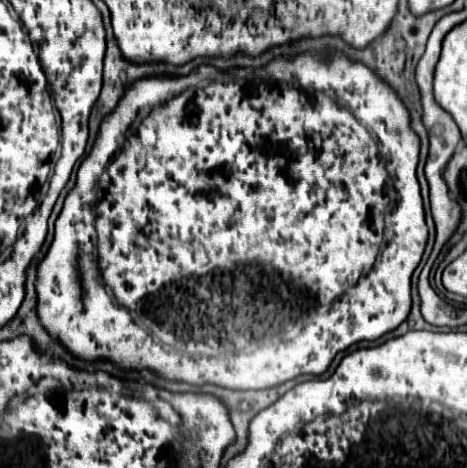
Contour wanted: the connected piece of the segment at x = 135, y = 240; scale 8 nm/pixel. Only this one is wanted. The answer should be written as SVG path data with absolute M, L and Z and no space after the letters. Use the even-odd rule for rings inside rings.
M302 54L292 60L290 58L274 60L272 72L280 74L280 78L286 80L278 80L278 76L274 76L268 70L268 66L264 70L234 70L230 74L218 74L215 67L208 65L202 64L194 74L178 80L144 78L134 82L126 90L126 96L120 100L118 108L102 120L100 124L102 132L98 132L98 140L90 156L84 158L80 164L74 190L65 198L63 208L55 222L54 240L46 258L38 266L38 314L42 316L42 324L46 324L50 332L54 332L54 336L58 336L62 344L78 358L84 360L106 358L122 364L124 368L152 368L168 380L184 380L194 386L212 382L224 388L258 390L258 388L284 384L300 374L322 374L326 372L326 368L330 366L330 362L338 352L362 340L376 340L386 332L396 330L408 318L412 306L410 278L420 264L428 238L420 184L416 178L420 140L410 130L408 112L406 108L402 108L402 100L398 100L394 92L382 90L386 88L386 84L382 84L382 80L378 80L378 76L374 76L370 68L346 60L346 56L342 54L332 54L330 64L310 54ZM226 76L230 76L228 82L203 84L213 80L226 80ZM182 84L194 84L194 86L182 92ZM286 84L296 84L296 86L300 84L302 86L300 96L290 96L288 90L284 90ZM140 112L150 112L150 114L140 122L138 128L134 128L132 122L138 118ZM94 204L98 204L96 206L98 218L94 212ZM96 232L98 232L98 256L94 254ZM106 286L112 288L118 302L108 294Z

